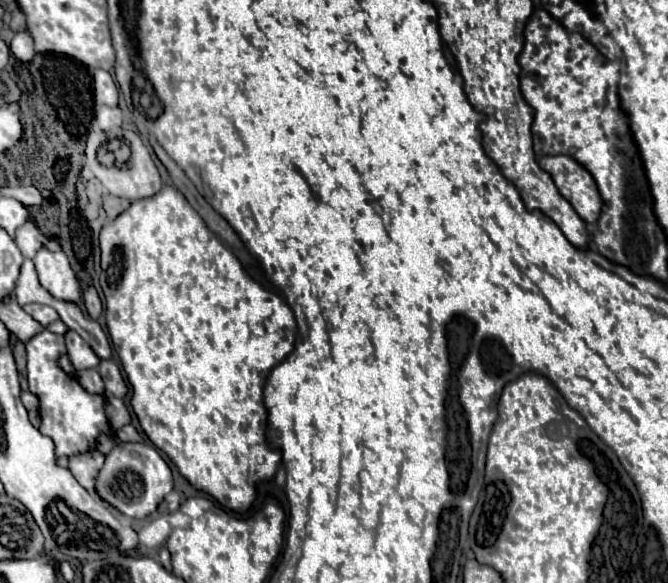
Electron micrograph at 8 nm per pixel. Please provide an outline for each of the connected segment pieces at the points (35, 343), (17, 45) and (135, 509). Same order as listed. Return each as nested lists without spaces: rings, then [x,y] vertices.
[[[48,330],[40,332],[32,340],[26,342],[28,350],[28,388],[32,394],[40,400],[40,432],[54,440],[56,456],[74,456],[80,452],[88,452],[96,448],[96,440],[102,432],[110,430],[110,422],[104,414],[104,396],[86,392],[76,376],[66,374],[62,368],[58,368],[56,360],[60,352],[60,346],[64,346],[64,336],[52,334]]]
[[[26,30],[18,32],[12,38],[12,42],[10,42],[10,52],[18,60],[22,60],[22,62],[30,62],[34,58],[34,42],[32,42],[32,36]]]
[[[126,442],[122,448],[114,448],[106,454],[104,468],[96,478],[98,496],[130,518],[146,518],[158,510],[164,496],[174,488],[168,464],[156,452],[152,444]]]

